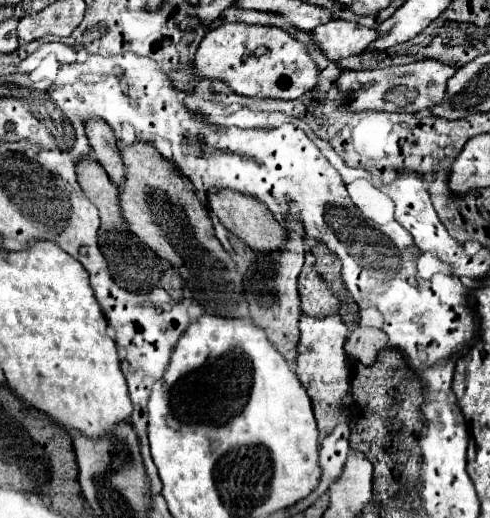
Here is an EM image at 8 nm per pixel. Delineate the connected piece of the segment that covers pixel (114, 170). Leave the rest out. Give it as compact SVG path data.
M91 119L85 123L85 133L93 147L93 157L105 169L109 179L121 187L125 181L125 165L111 127L103 119Z

